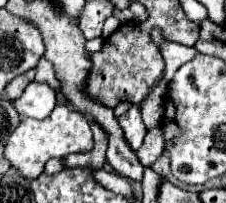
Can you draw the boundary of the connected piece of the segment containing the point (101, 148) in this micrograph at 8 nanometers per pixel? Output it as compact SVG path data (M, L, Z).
M91 121L91 131L93 131L93 149L89 153L65 157L65 167L89 167L89 169L101 169L105 163L105 151L107 151L107 135L105 131Z

